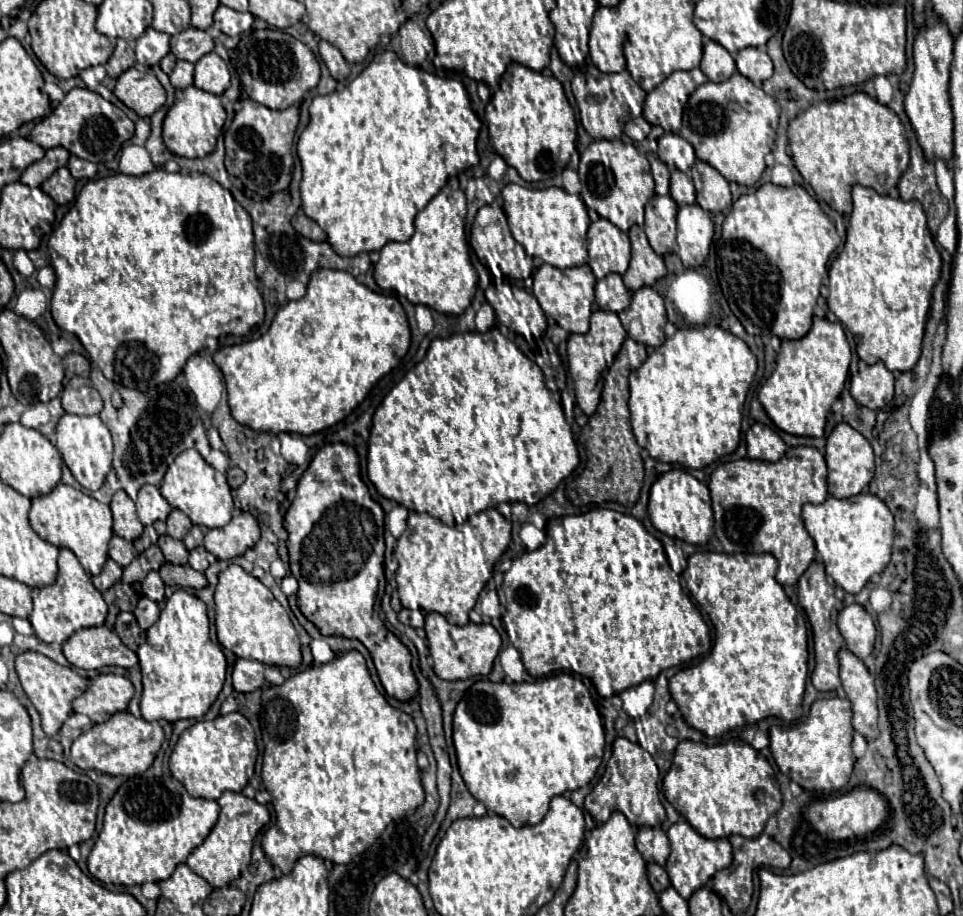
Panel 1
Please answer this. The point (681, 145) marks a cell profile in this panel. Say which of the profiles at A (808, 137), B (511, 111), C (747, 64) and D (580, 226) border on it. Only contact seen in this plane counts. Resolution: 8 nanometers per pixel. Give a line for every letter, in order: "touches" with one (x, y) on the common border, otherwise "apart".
A: apart
B: apart
C: apart
D: apart

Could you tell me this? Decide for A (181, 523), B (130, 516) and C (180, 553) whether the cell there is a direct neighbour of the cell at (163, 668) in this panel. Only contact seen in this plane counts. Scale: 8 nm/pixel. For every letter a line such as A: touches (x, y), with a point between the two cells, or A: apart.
A: apart
B: apart
C: apart

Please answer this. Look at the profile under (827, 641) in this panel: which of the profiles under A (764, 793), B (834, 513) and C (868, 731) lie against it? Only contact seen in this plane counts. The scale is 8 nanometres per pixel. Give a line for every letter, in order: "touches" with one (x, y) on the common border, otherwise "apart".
A: apart
B: touches (826, 573)
C: touches (839, 667)

